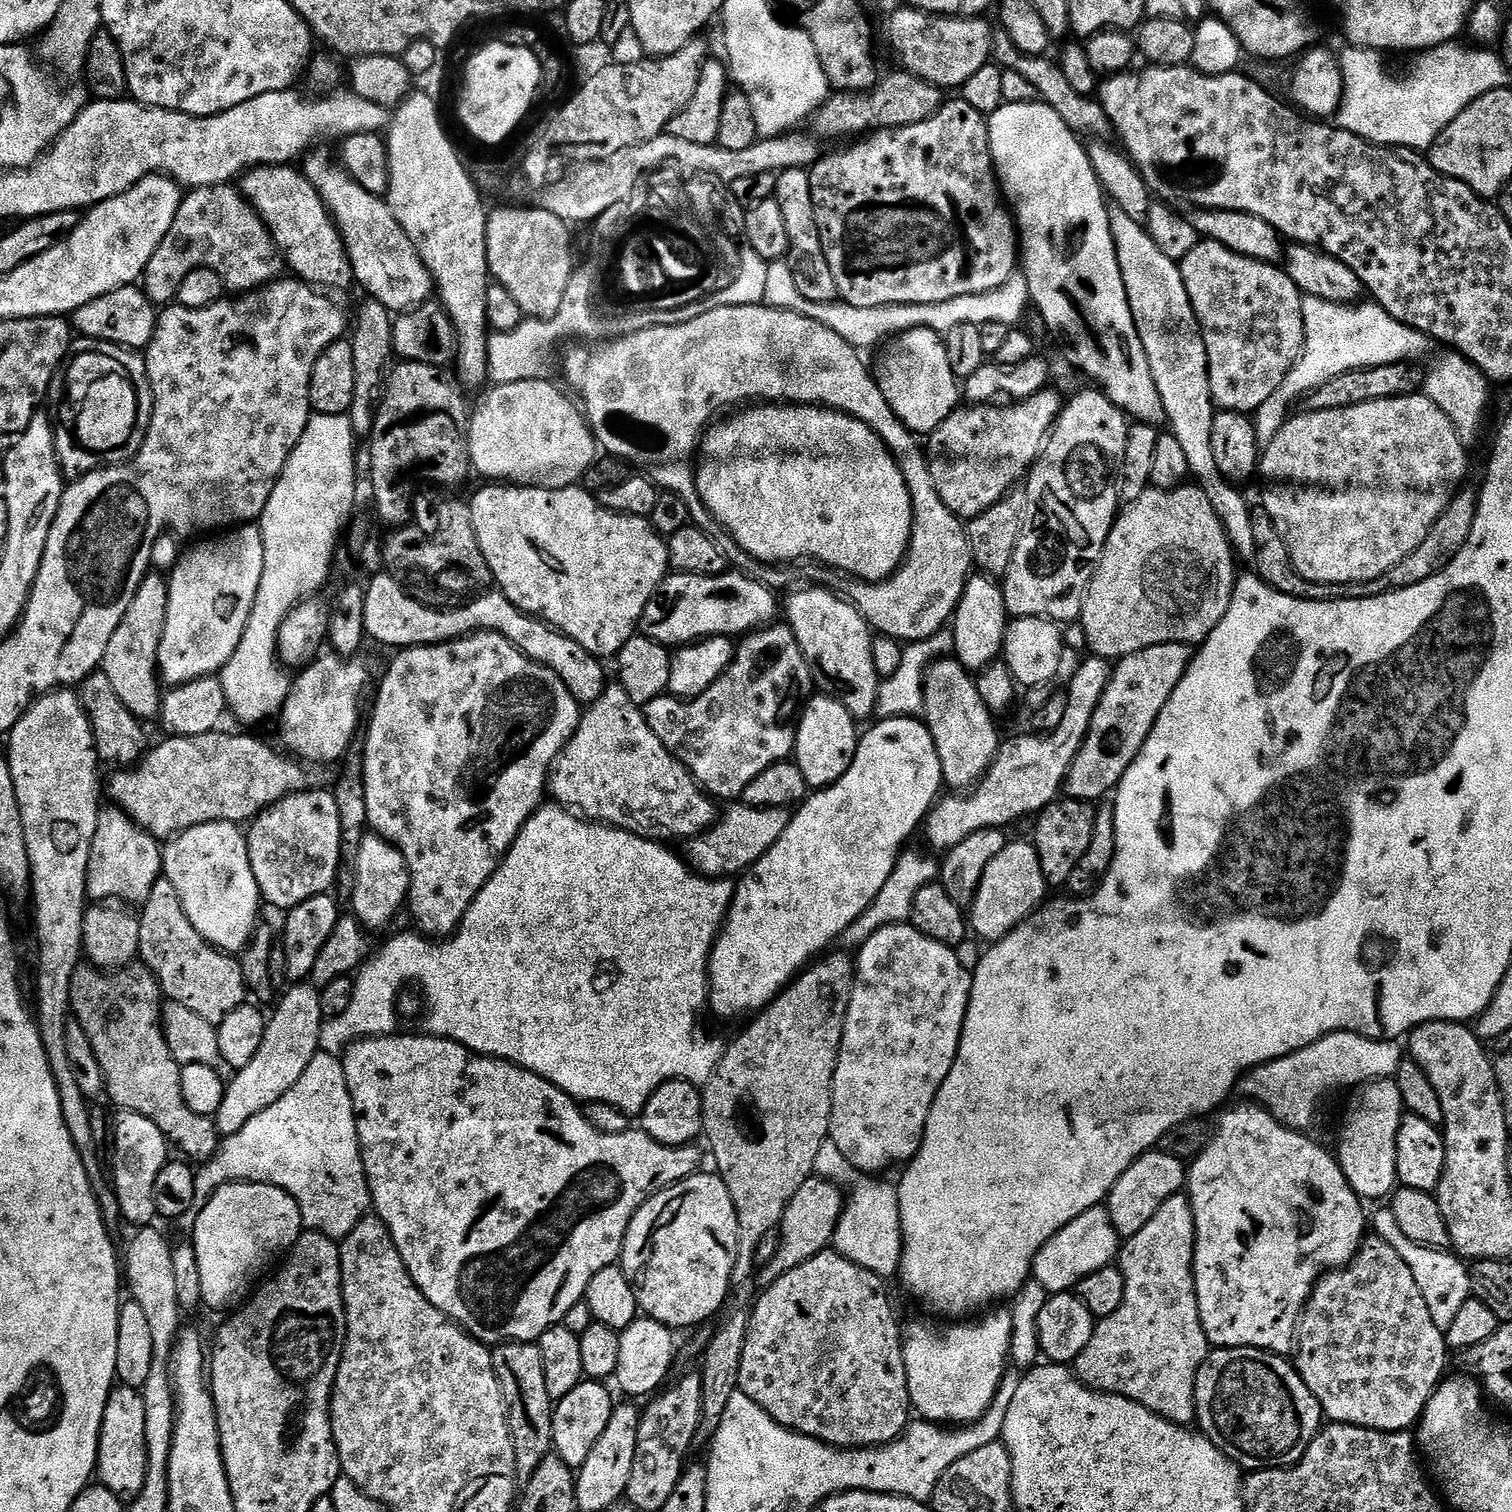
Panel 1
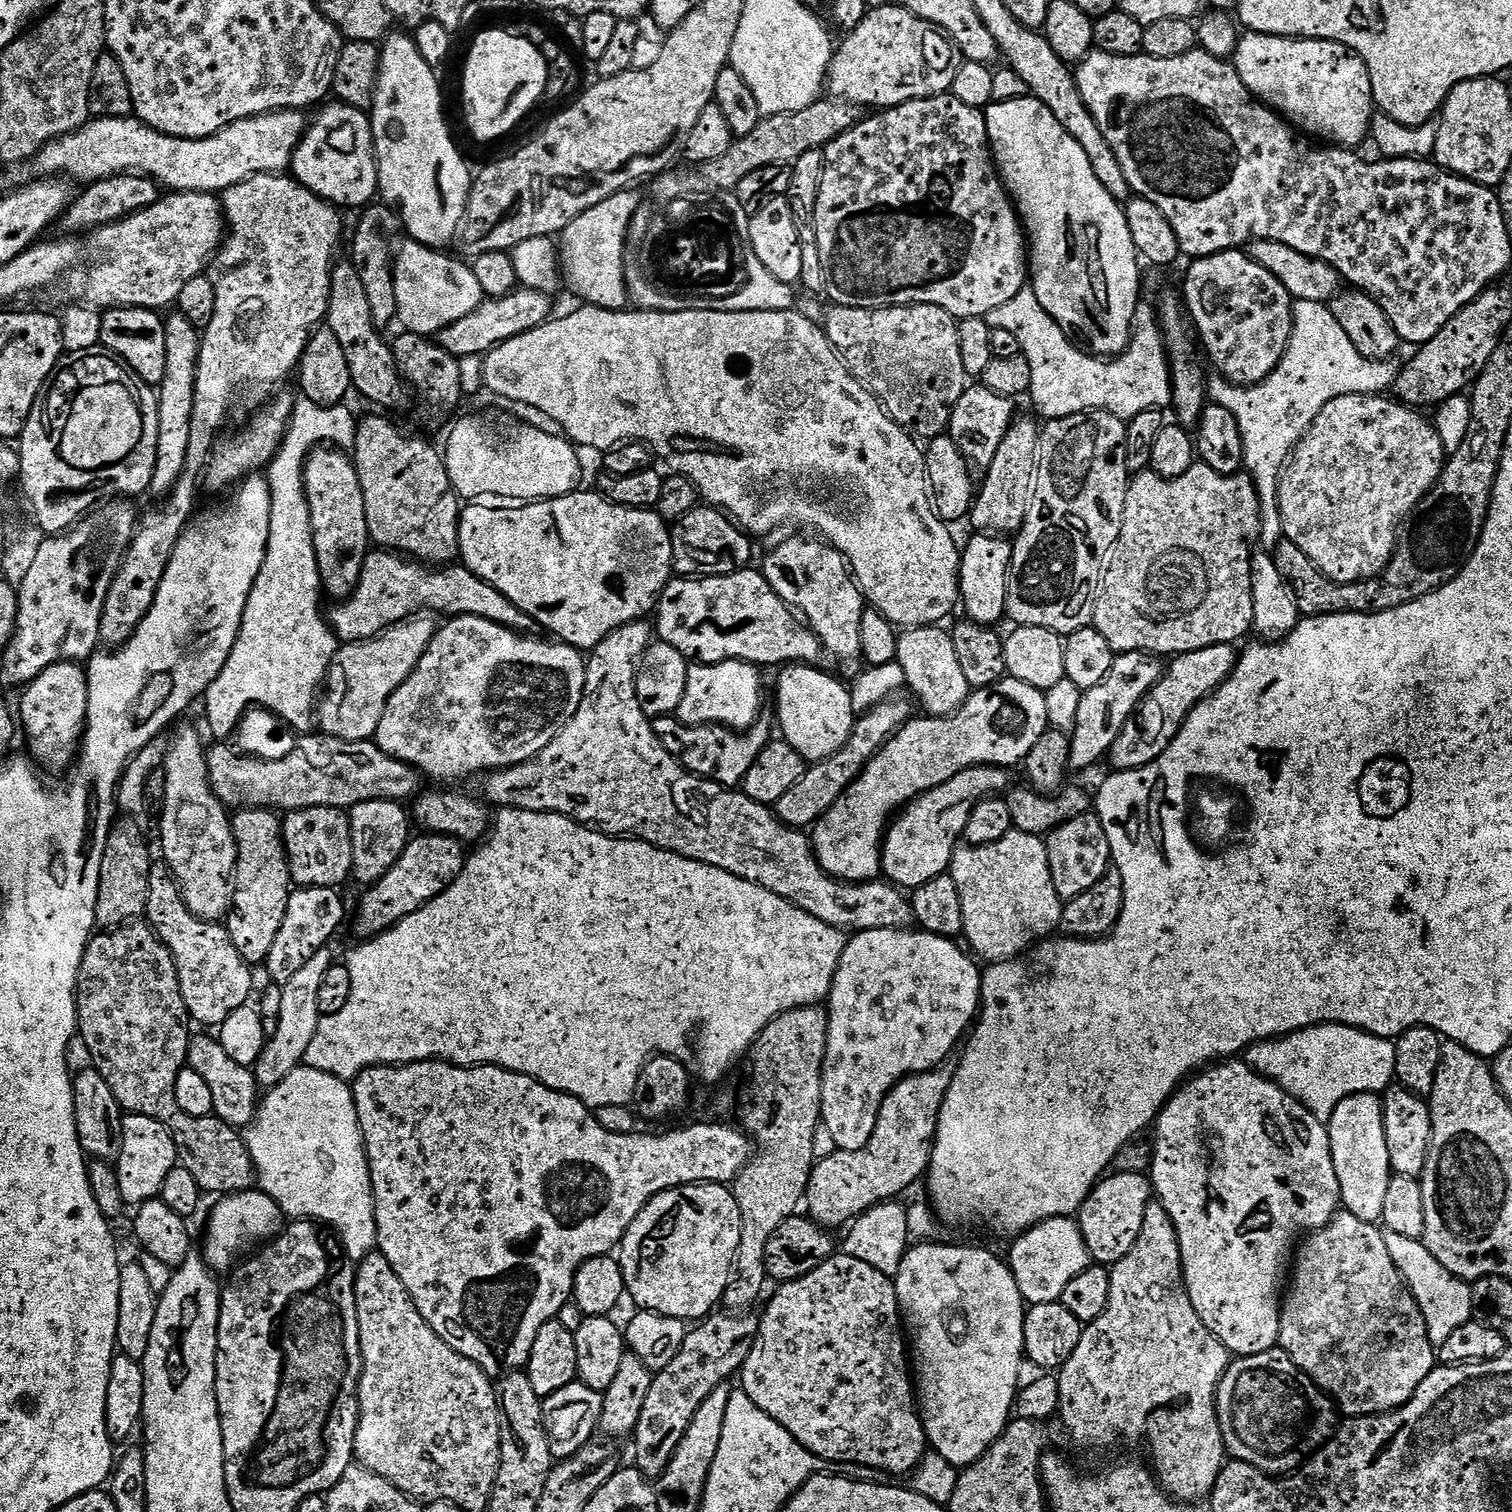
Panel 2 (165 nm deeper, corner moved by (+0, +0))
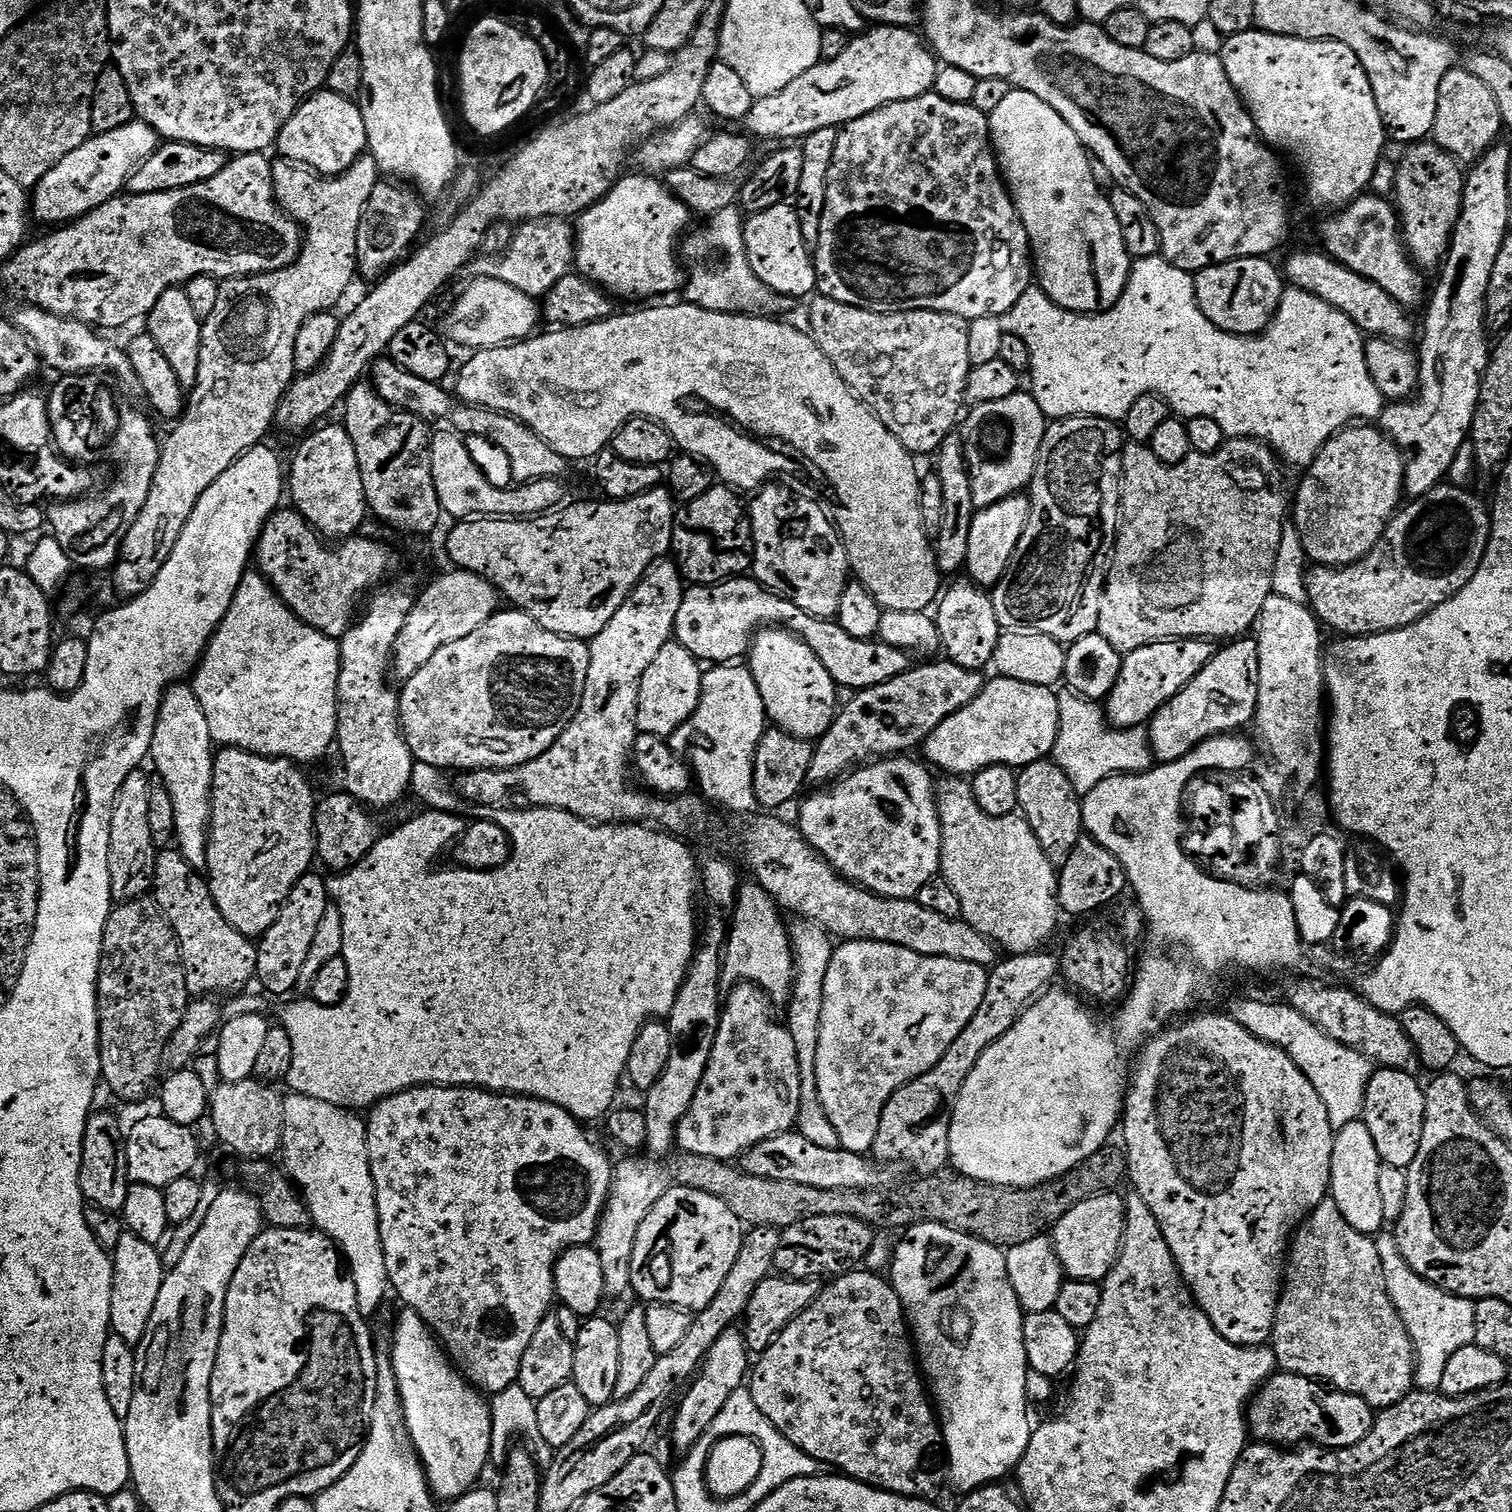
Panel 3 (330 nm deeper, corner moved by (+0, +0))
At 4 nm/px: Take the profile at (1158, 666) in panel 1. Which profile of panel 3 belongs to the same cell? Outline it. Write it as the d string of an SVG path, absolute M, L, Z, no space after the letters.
M1236 638L1213 653L1210 662L1179 692L1152 715L1146 725L1153 757L1160 764L1178 762L1203 740L1236 734L1251 725L1258 706L1258 646L1255 639Z

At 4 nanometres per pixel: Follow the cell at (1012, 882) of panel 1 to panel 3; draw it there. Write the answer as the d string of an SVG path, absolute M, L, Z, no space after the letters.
M948 778L942 784L942 791L938 796L938 807L940 810L940 876L950 882L950 887L958 895L958 900L962 903L962 916L968 925L973 926L974 930L978 930L980 934L988 940L996 943L999 949L1006 950L1009 955L1020 955L1022 953L1030 953L1037 951L1054 932L1054 928L1058 924L1058 918L1061 917L1059 900L1057 898L1057 890L1060 885L1058 879L1058 868L1050 862L1050 858L1046 858L1046 850L1042 850L1042 846L1038 846L1038 838L1034 838L1034 830L1030 830L1030 826L1025 822L1024 817L1019 814L1011 816L991 816L986 814L986 810L982 810L978 806L978 802L972 793L972 785L964 778Z

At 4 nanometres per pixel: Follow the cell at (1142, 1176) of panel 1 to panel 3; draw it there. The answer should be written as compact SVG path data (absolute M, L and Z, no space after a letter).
M1115 1191L1086 1198L1078 1202L1078 1206L1074 1206L1074 1210L1070 1210L1070 1214L1066 1214L1066 1218L1062 1218L1052 1229L1050 1239L1067 1279L1103 1282L1116 1265L1126 1222L1125 1197L1120 1195L1119 1191Z

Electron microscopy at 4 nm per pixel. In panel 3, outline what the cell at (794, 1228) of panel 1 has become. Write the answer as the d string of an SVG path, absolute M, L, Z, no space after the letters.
M1037 950L1020 955L1009 955L992 965L986 982L986 995L978 1014L970 1018L966 1030L954 1038L954 1046L942 1054L938 1066L902 1086L886 1104L882 1122L878 1124L878 1138L871 1155L881 1164L897 1166L904 1163L913 1168L917 1177L943 1172L950 1164L950 1122L956 1109L962 1086L970 1078L970 1070L978 1066L978 1058L1010 1031L1033 1000L1053 987L1060 976L1060 962L1055 955Z

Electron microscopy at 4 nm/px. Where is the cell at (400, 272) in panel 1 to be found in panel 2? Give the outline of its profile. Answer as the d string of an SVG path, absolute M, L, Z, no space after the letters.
M411 238L401 239L394 252L392 277L394 298L397 299L396 315L407 331L420 336L435 337L446 326L458 322L458 318L466 318L466 314L486 299L471 267L463 259L451 260L444 254Z

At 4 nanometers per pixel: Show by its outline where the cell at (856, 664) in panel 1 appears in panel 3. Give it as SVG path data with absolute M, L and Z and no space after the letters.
M769 482L751 497L750 515L752 517L752 537L754 538L755 556L752 557L751 571L755 579L765 588L793 600L803 612L818 616L821 620L833 619L838 614L844 588L850 582L848 555L844 542L825 505L811 495L799 496L792 488L783 488L783 483Z

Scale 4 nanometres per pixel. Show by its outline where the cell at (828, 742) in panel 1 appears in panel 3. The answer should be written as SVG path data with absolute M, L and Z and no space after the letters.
M780 626L763 629L753 639L750 667L754 682L758 682L758 694L762 694L769 721L775 727L809 742L819 740L826 730L830 730L838 711L838 686L804 639Z

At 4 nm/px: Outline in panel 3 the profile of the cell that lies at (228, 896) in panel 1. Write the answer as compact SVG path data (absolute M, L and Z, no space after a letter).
M181 682L164 693L152 739L151 763L156 763L159 783L174 802L175 847L198 870L208 867L208 830L212 823L212 762L214 745L210 722L202 714L196 691Z

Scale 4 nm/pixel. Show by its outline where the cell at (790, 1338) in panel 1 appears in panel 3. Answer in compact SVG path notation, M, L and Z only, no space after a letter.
M857 1270L848 1272L844 1276L835 1277L832 1284L821 1287L819 1296L814 1303L798 1318L794 1318L782 1330L782 1334L765 1352L759 1353L757 1362L750 1372L750 1391L758 1410L770 1418L773 1426L780 1431L798 1450L810 1454L818 1462L822 1462L829 1469L843 1474L850 1480L857 1480L869 1484L871 1488L881 1488L884 1492L893 1492L895 1496L911 1496L914 1500L928 1500L940 1487L945 1487L948 1479L948 1465L944 1451L944 1433L938 1413L926 1391L925 1381L918 1371L918 1357L914 1351L914 1341L910 1335L904 1307L898 1294L892 1289L891 1283L883 1275L871 1270Z

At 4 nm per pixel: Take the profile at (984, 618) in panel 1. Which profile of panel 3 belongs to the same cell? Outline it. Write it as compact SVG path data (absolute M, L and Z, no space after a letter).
M1021 494L1006 498L1002 502L994 502L994 506L977 511L974 522L970 522L970 546L966 550L964 563L967 579L973 584L991 590L1004 577L1014 558L1014 550L1026 530L1031 505L1031 499Z

